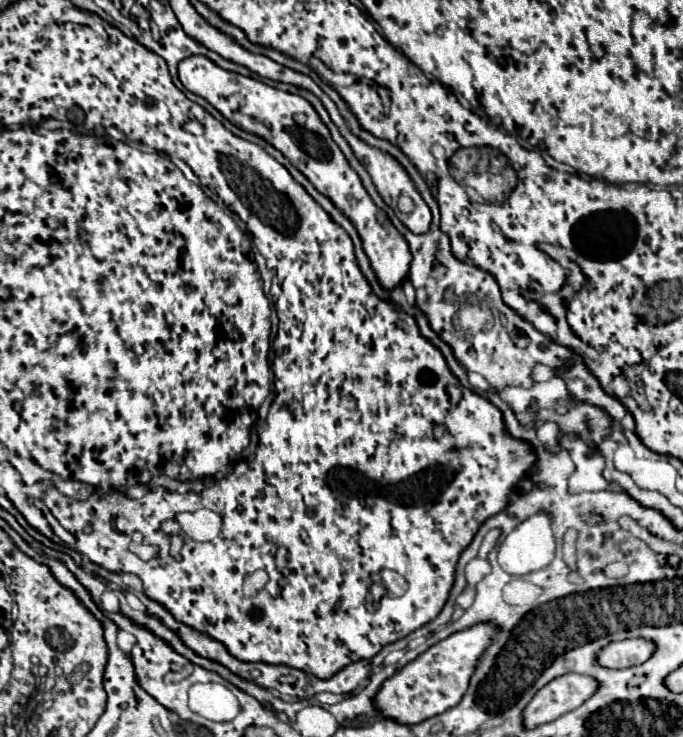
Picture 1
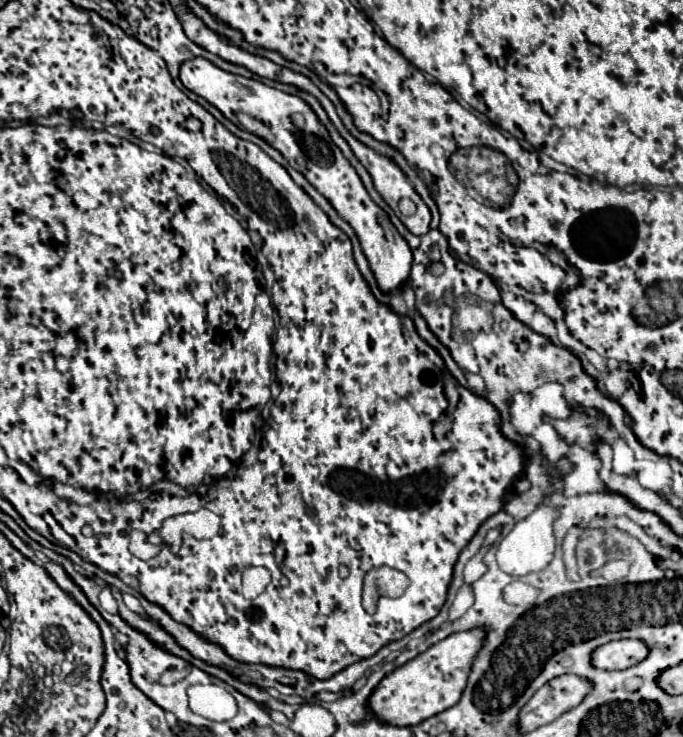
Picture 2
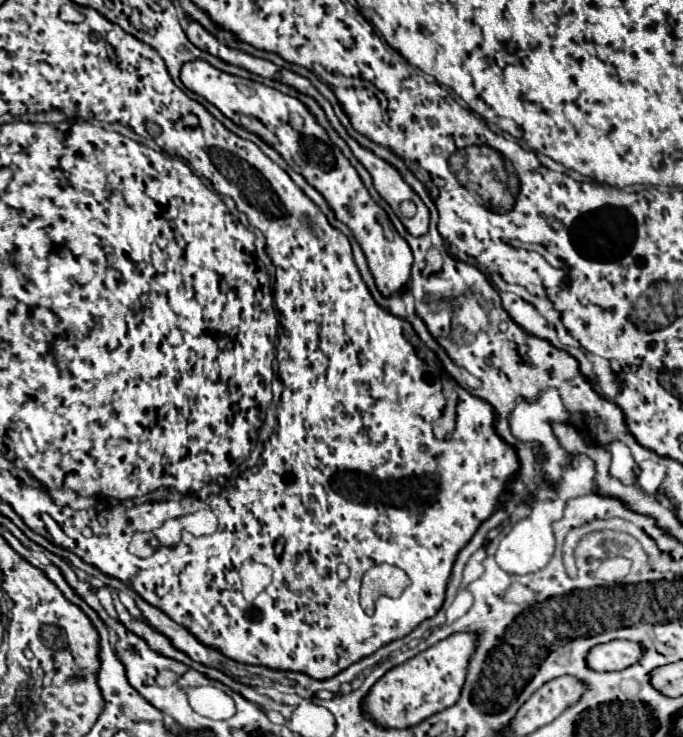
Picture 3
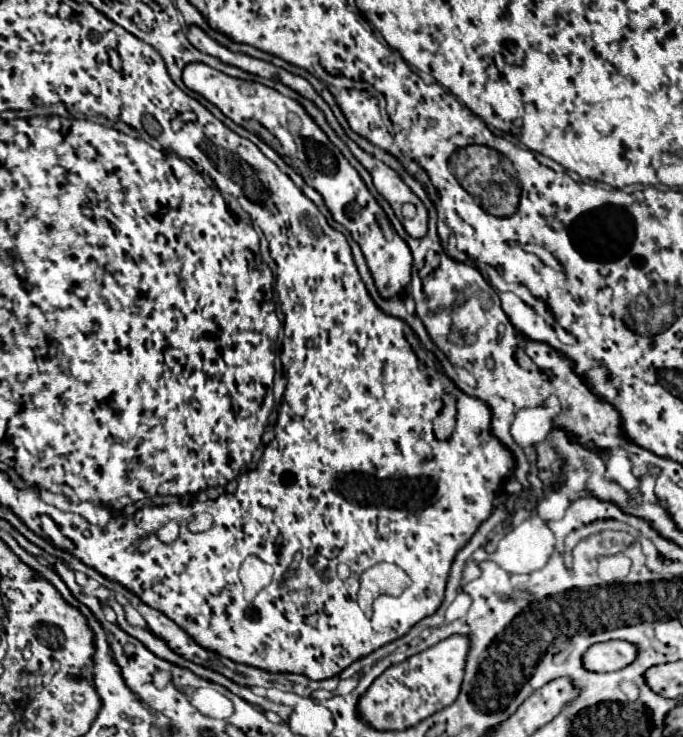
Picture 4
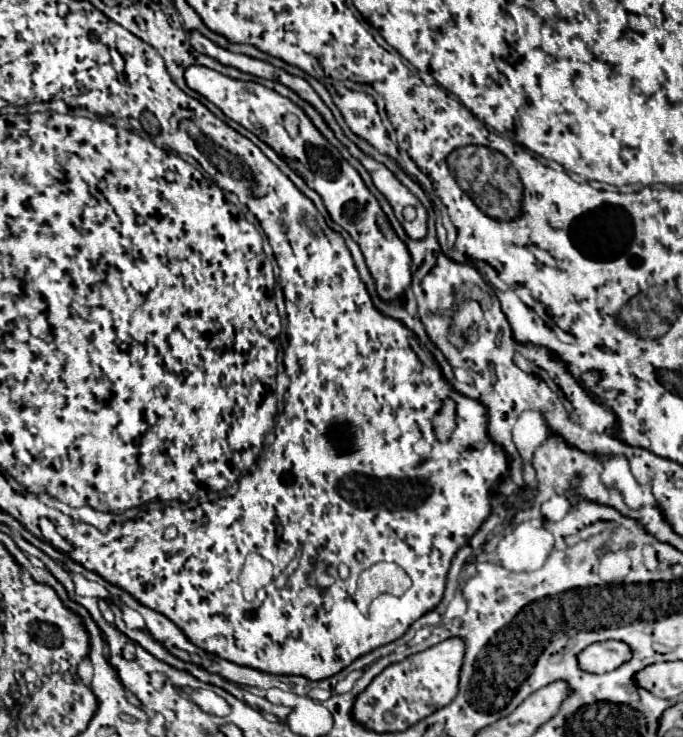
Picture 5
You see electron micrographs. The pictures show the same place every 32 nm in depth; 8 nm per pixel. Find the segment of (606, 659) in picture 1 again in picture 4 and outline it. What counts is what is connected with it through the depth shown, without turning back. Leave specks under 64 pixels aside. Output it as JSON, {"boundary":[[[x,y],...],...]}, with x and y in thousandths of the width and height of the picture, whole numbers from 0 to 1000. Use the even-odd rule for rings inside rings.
{"boundary":[[[893,868],[884,874],[870,874],[855,887],[855,906],[867,912],[896,912],[925,901],[934,890],[934,879],[914,868]]]}

